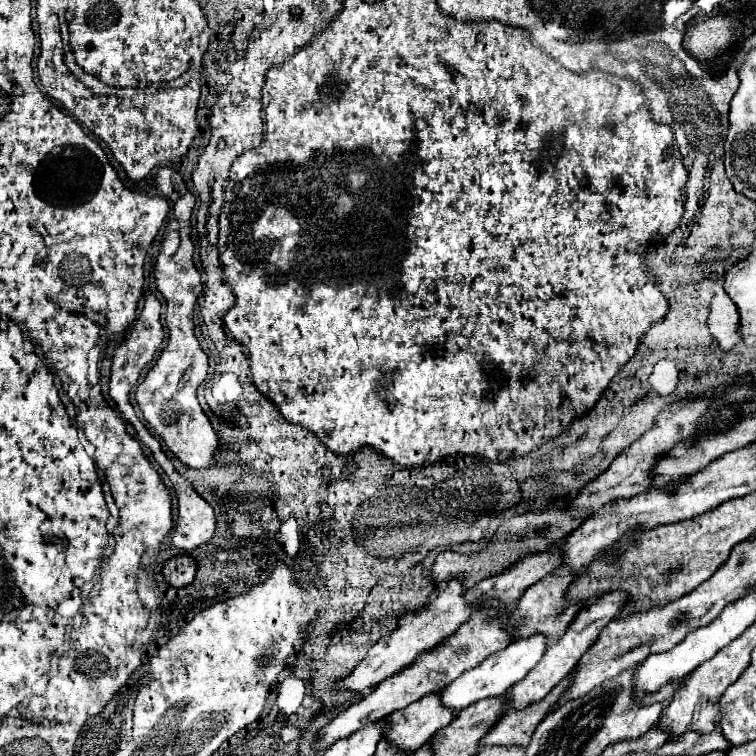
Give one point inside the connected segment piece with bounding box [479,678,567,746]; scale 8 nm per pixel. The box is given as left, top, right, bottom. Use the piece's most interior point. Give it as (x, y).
(515, 726)

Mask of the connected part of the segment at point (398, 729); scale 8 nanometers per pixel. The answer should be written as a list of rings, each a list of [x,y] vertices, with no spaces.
[[[435,692],[427,694],[407,708],[389,714],[391,724],[385,728],[383,738],[401,752],[415,752],[429,740],[429,736],[453,720],[453,712],[445,710],[447,708],[435,700]]]

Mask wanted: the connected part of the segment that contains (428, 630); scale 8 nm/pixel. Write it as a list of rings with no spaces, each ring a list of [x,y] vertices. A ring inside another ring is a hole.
[[[453,580],[445,590],[437,592],[437,598],[429,604],[429,608],[425,610],[419,610],[417,614],[413,612],[407,612],[399,618],[399,628],[381,638],[365,656],[365,660],[361,660],[357,664],[357,668],[347,676],[347,678],[341,678],[337,682],[333,682],[333,688],[337,692],[357,692],[357,694],[367,694],[373,686],[381,684],[383,680],[395,676],[397,672],[409,668],[423,652],[429,652],[433,650],[439,642],[443,642],[447,636],[451,636],[463,622],[469,620],[471,616],[471,608],[467,606],[467,602],[463,600],[463,594],[465,594],[465,588]]]

